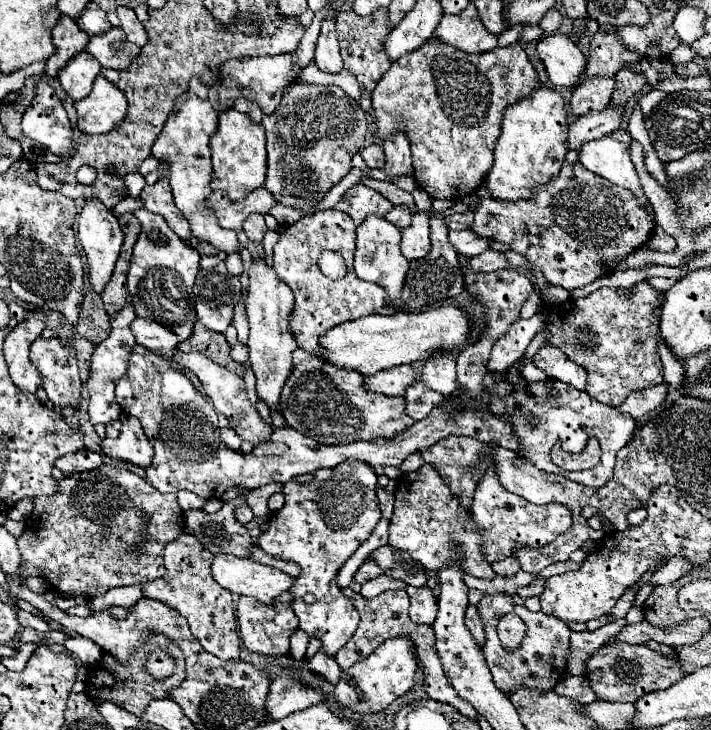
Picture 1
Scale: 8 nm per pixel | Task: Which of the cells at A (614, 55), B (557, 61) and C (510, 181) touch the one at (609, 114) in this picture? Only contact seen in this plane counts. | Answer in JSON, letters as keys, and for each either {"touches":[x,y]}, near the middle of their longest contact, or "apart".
{"A":"apart","B":"apart","C":{"touches":[565,138]}}

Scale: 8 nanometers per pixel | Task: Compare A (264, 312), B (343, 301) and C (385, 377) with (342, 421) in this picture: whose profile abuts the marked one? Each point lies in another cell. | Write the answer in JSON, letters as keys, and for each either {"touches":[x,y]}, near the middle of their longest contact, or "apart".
{"A":{"touches":[286,380]},"B":{"touches":[310,352]},"C":{"touches":[378,392]}}

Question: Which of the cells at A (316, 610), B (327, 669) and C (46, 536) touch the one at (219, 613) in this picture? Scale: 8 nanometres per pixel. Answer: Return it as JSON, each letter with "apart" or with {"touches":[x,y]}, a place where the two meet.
{"A":"apart","B":"apart","C":{"touches":[162,553]}}

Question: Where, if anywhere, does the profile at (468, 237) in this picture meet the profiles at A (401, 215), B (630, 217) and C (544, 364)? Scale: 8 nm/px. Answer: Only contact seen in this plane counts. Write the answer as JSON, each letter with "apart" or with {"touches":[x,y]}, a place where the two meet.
{"A":"apart","B":{"touches":[480,235]},"C":"apart"}

